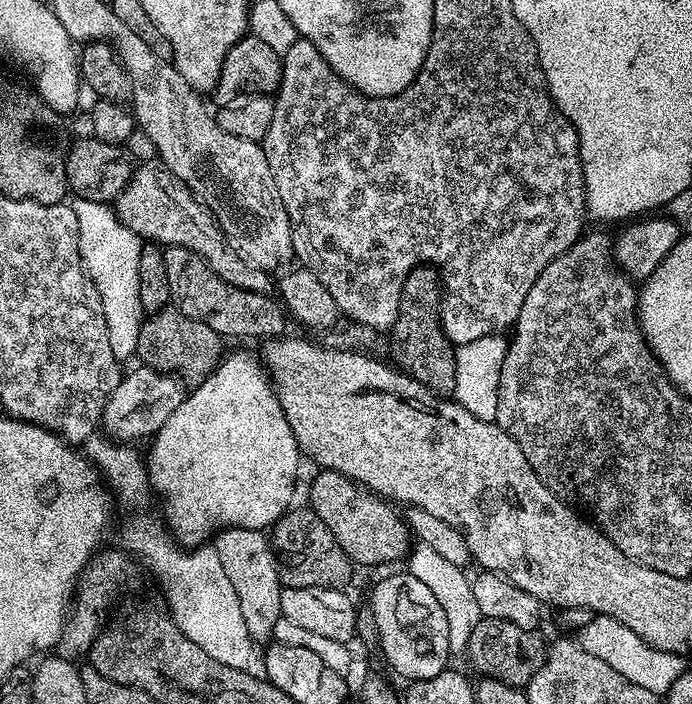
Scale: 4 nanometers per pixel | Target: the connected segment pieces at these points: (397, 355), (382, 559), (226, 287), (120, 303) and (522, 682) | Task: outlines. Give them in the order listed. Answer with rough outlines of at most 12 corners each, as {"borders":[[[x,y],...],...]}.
{"borders":[[[410,270],[391,363],[441,398],[456,348],[440,324],[440,273]],[[320,470],[307,503],[353,565],[392,564],[410,529],[389,501]],[[163,249],[171,303],[219,336],[285,335],[271,295]],[[71,201],[110,350],[136,356],[142,241],[108,204]],[[485,616],[468,664],[524,688],[548,656],[533,629]]]}

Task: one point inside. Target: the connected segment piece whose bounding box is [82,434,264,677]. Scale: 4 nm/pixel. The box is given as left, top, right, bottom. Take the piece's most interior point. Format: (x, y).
(201, 600)

